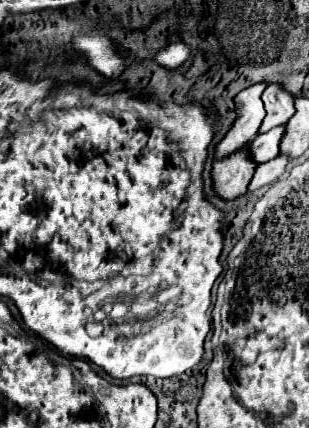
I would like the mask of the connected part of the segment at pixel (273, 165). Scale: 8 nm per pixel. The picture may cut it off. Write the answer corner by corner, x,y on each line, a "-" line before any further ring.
276,156
274,160
256,166
256,172
254,172
254,178
252,178
248,190
254,192
254,190
258,190
258,188
262,188
262,186
272,184
274,180
278,180
280,174
284,172
286,164
288,164
288,158
286,156

